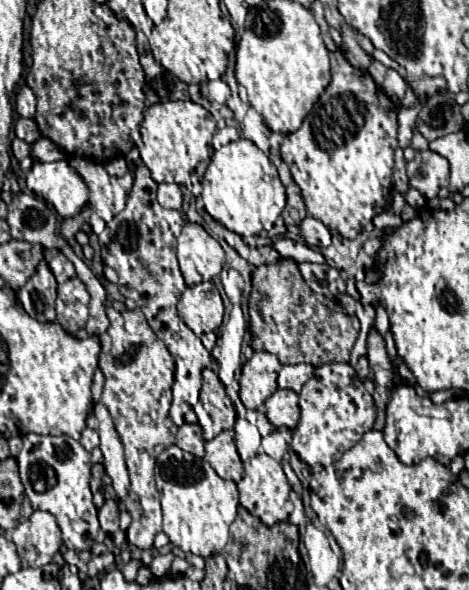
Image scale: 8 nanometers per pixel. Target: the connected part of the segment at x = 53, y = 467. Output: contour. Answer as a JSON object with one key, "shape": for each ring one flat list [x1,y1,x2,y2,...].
{"shape":[[31,432,23,436,23,448,17,462,27,498,35,510,47,510,57,518,63,532,63,544,75,552,91,550,99,534,97,508,91,502,89,490,91,454,69,436,39,436]]}

